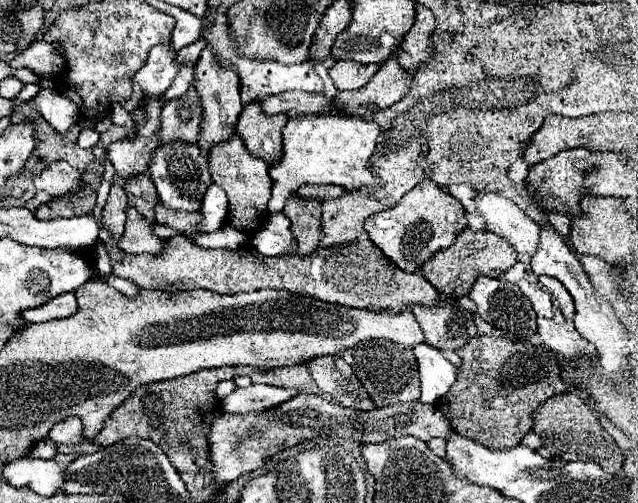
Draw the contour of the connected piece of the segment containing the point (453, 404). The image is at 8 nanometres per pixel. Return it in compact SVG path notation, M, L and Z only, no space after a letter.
M475 336L463 348L457 350L457 356L463 362L463 366L457 372L457 382L437 402L437 408L445 414L445 418L451 422L451 428L455 432L459 432L487 448L505 450L505 448L519 446L523 434L527 434L531 430L533 410L547 398L571 390L571 386L567 386L561 380L561 372L559 372L555 354L549 350L531 346L531 344L517 344L517 342L509 342L503 338L495 338L495 336Z

